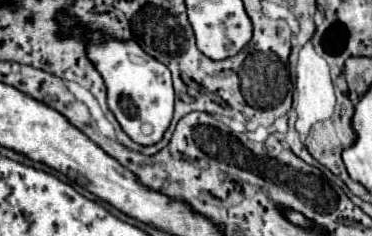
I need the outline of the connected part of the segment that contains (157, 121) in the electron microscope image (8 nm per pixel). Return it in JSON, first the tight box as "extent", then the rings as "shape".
{"extent":[84,32,174,146],"shape":[[[96,32],[84,38],[88,58],[92,58],[106,82],[108,108],[116,114],[116,120],[122,130],[136,144],[142,146],[160,142],[174,114],[174,88],[170,70],[162,62],[156,62],[152,56],[148,56],[140,46],[136,46],[136,42],[104,40],[104,36]]]}

